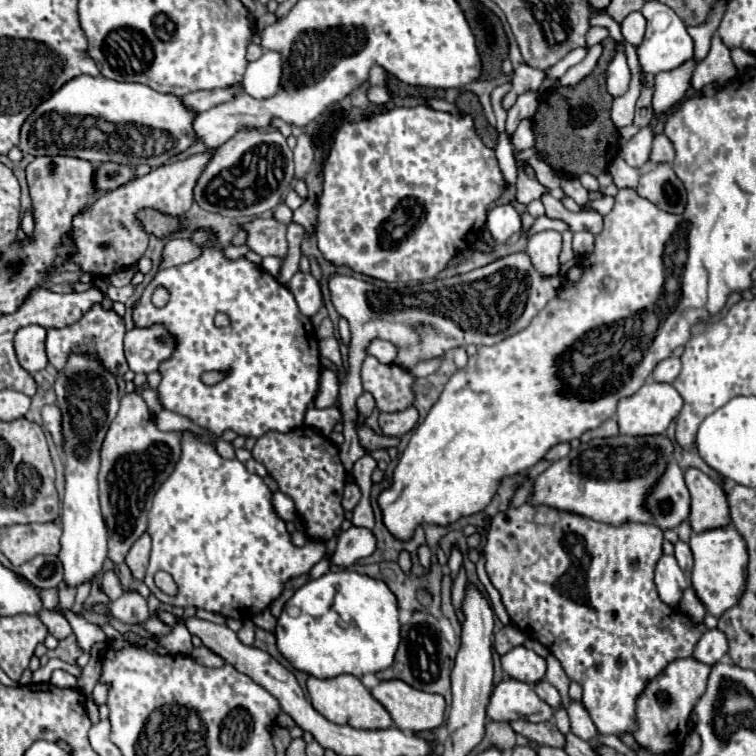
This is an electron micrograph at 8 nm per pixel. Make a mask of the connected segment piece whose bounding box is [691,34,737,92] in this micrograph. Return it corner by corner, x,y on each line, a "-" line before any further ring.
713,34
709,54
705,56
705,60
699,62
699,66
693,72
693,80
691,80
693,88
697,92
701,92
701,88
707,86
707,84
723,86
735,74
737,74
737,68
735,68
733,60
731,60
729,48
723,44
723,40
717,34

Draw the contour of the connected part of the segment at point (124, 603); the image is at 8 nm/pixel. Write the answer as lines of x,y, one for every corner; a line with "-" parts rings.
137,590
123,592
123,596
117,598
115,602
93,606
93,610
97,610
97,612
109,610
113,614
113,618
117,618
119,622
125,622
125,624
139,624
149,618
147,600

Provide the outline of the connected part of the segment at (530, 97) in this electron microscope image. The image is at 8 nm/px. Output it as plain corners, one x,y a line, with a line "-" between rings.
529,92
529,94
523,94
523,96
517,96
517,102
507,110
507,134
509,138
513,136
517,124
525,118
533,118
535,110
537,110
537,104
539,104
539,94
537,92

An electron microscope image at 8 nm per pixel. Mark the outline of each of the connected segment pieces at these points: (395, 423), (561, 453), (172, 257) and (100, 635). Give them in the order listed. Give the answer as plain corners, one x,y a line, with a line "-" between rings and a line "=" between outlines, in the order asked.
411,406
403,412
393,412
393,414
379,414
379,428
383,436
403,436
409,430
413,430
413,426
417,424
417,410
=
557,444
557,446
553,446
553,448
545,454
545,460
557,462
557,460
565,458
565,454
569,454
569,444
=
171,238
163,246
161,264
159,264
157,272
163,270
163,268
171,268
171,266
185,264
185,262
197,258
199,254
201,254
201,248
197,244
191,244
189,240
183,240
183,238
=
69,610
67,612
67,618
69,618
69,624
73,628
73,634
77,638
77,644
83,652
91,654
91,648
97,644
97,642
105,642
105,632
101,626
89,622
87,618
83,616
73,616
73,612

